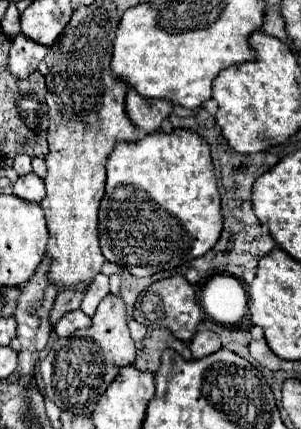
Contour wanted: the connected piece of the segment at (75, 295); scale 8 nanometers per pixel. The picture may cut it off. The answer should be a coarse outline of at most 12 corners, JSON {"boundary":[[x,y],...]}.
{"boundary":[[80,287],[62,291],[50,321],[54,325],[64,313],[78,309],[84,297]]}

